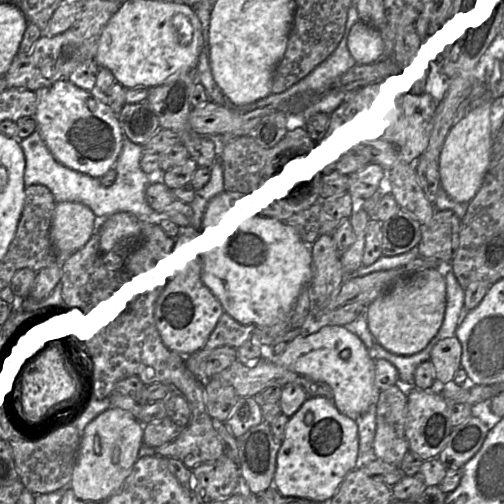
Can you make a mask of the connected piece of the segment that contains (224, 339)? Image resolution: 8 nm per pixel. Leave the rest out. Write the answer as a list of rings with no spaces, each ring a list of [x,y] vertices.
[[[224,312],[202,349],[213,350],[220,346],[238,348],[251,337],[254,327],[240,324]]]

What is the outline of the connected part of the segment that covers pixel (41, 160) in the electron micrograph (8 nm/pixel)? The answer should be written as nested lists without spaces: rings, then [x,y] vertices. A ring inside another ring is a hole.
[[[37,130],[19,142],[26,161],[25,186],[44,185],[51,191],[57,204],[79,204],[86,207],[96,219],[96,230],[99,223],[112,217],[128,217],[138,225],[155,224],[154,217],[147,209],[149,179],[141,170],[141,158],[144,155],[141,146],[124,137],[122,151],[114,166],[116,180],[110,188],[104,188],[99,179],[80,174],[56,161]]]

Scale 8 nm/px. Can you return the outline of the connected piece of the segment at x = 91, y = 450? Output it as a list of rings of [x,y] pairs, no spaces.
[[[110,407],[87,424],[81,436],[76,462],[70,481],[70,488],[79,500],[105,502],[117,494],[130,475],[132,468],[139,457],[139,450],[143,444],[143,424],[130,412],[118,407]]]

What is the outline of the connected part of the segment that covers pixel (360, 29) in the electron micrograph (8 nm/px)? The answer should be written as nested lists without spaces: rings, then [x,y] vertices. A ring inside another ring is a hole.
[[[361,21],[352,26],[347,47],[357,66],[374,64],[385,57],[384,41],[380,33]]]

